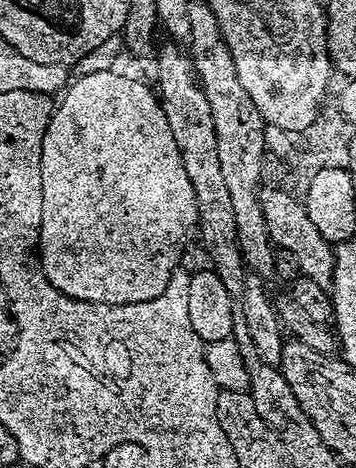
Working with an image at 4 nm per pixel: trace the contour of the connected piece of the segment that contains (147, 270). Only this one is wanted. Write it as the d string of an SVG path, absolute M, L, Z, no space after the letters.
M118 69L93 71L92 74L83 77L76 77L71 85L68 85L65 93L62 95L63 103L56 105L51 112L51 119L47 125L47 131L43 137L43 147L41 148L41 232L39 240L41 243L41 265L43 275L65 296L85 300L86 302L96 302L97 304L109 304L110 306L124 306L125 304L137 304L145 300L153 300L165 292L169 280L175 270L180 269L183 258L183 249L187 246L187 241L193 238L199 224L199 213L197 212L197 196L193 196L193 184L189 180L189 175L185 172L185 164L181 164L181 152L177 148L177 140L173 140L173 132L169 132L169 120L163 111L163 104L159 101L156 91L151 90L143 82L138 82L135 78L130 78L127 74L118 74Z

